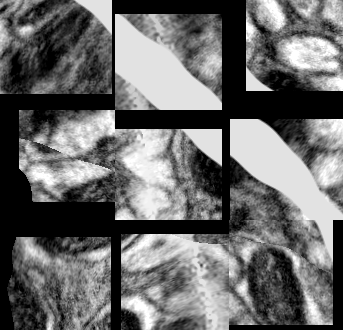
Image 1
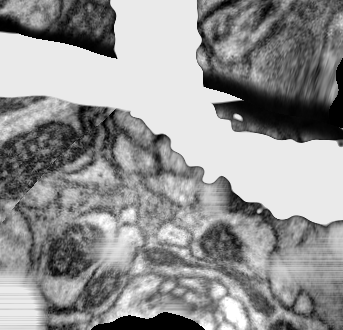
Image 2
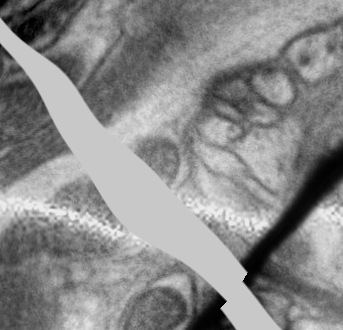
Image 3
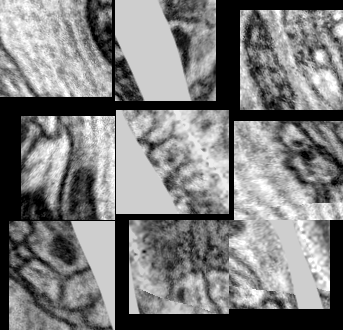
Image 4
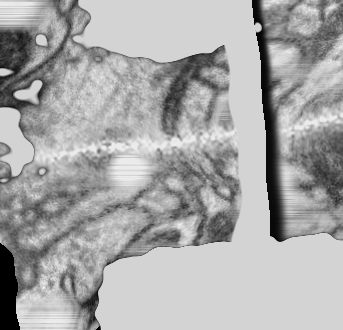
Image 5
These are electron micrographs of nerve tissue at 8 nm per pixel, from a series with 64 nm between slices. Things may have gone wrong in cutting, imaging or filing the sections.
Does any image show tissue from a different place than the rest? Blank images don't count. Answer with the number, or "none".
none

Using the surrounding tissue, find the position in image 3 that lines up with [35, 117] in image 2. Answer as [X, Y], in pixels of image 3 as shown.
[133, 131]

